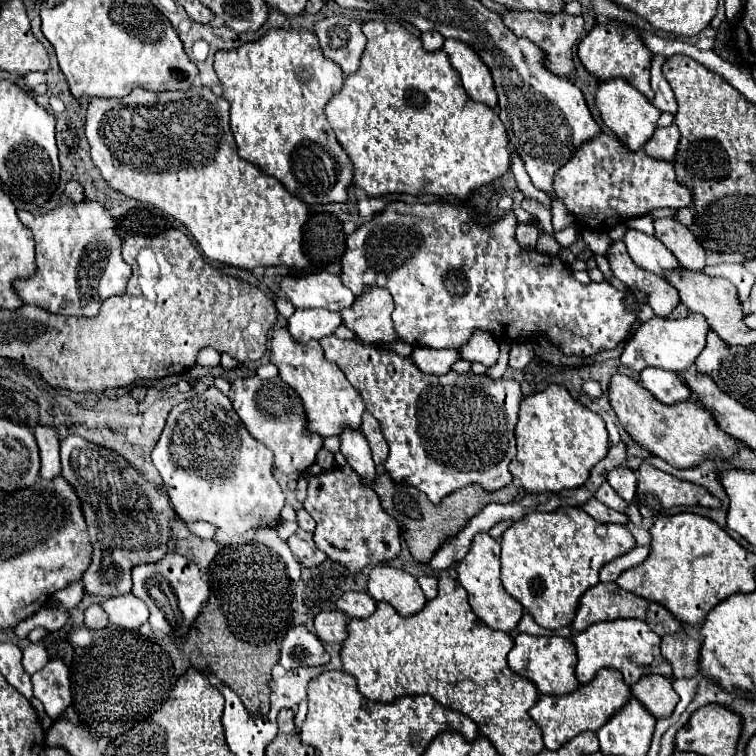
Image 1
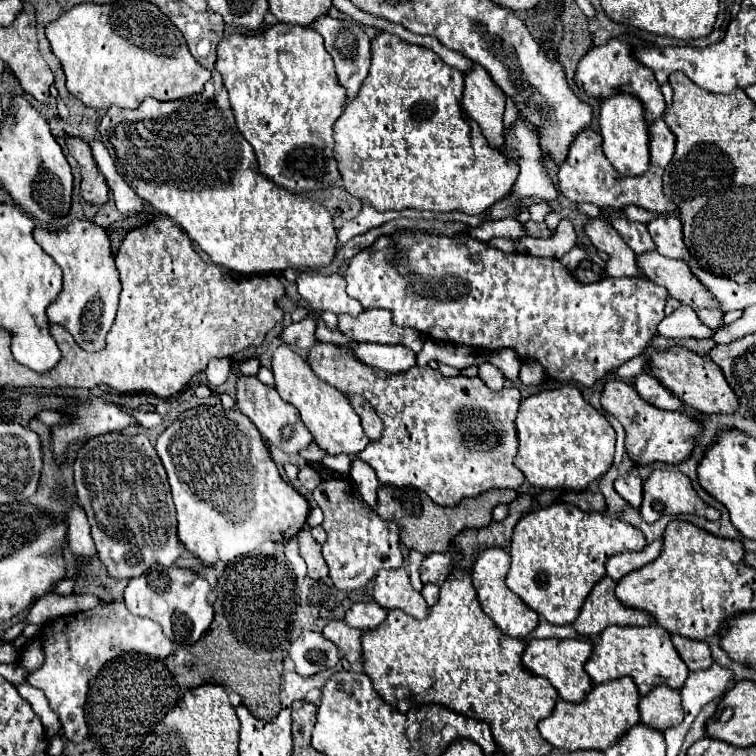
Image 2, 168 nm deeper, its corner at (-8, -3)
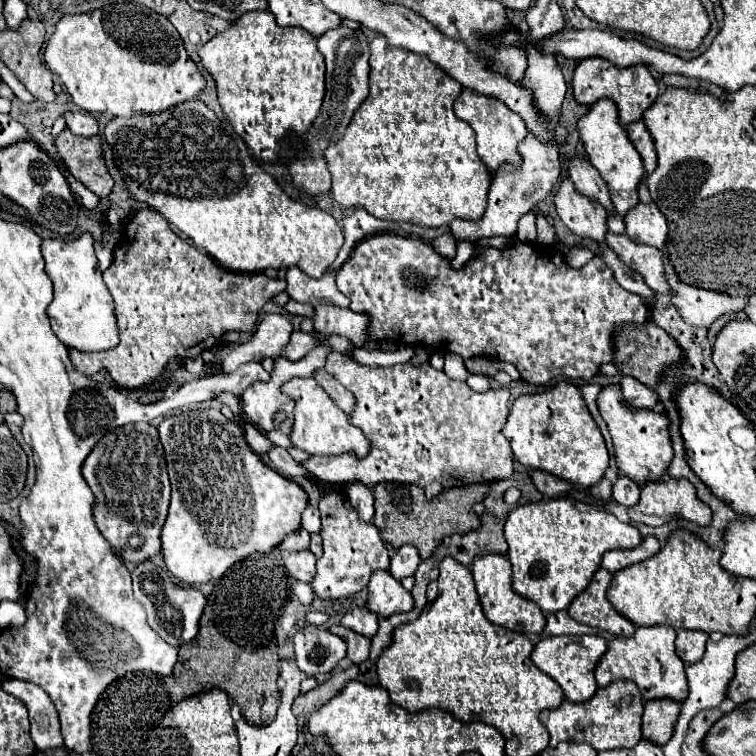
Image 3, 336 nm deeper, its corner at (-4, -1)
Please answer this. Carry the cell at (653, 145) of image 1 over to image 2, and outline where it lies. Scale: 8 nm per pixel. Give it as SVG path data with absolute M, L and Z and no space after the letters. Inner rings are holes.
M659 118L649 124L649 162L653 166L665 168L671 162L675 152L675 136L667 128L667 124Z

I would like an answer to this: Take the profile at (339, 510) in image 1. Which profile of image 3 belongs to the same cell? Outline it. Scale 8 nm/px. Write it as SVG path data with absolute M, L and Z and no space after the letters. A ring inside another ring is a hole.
M327 490L319 500L321 510L321 536L323 556L317 560L317 574L313 580L313 592L323 600L339 600L357 594L369 582L369 576L377 568L389 568L389 552L381 538L381 530L373 522L361 522L349 498Z

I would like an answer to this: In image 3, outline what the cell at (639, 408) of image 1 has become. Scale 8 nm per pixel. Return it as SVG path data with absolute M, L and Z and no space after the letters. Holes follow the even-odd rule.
M605 386L599 392L597 398L599 412L603 420L609 426L611 438L613 438L613 448L615 448L615 460L627 478L635 482L643 482L645 476L649 480L661 480L665 474L667 466L673 460L673 448L671 448L671 438L669 438L669 422L667 414L657 412L657 410L643 410L643 408L631 408L623 400L621 386Z

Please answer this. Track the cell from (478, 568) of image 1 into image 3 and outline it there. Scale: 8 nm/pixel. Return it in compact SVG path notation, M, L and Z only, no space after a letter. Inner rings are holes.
M485 554L477 556L471 566L477 594L483 606L483 612L489 622L495 626L503 626L507 630L519 630L521 634L539 634L545 626L545 616L539 606L527 598L521 598L511 590L511 562L505 554Z

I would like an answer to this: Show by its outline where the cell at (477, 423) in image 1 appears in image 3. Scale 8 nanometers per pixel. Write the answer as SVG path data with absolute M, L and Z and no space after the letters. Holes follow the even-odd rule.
M327 354L325 370L337 378L347 390L357 398L357 408L351 414L353 426L365 428L365 436L371 442L367 456L357 458L357 454L339 454L339 456L311 456L303 466L309 476L331 484L345 484L353 480L365 482L365 486L375 486L379 482L409 482L425 490L425 496L433 500L441 492L453 486L469 484L489 484L493 480L507 480L513 474L513 452L509 442L503 438L501 428L509 414L509 390L497 388L483 394L471 390L465 382L451 380L445 372L437 372L429 362L421 366L403 364L403 366L365 366L341 354Z

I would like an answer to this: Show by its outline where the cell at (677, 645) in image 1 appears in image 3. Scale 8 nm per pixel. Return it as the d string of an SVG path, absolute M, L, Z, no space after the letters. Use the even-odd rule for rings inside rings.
M679 630L679 632L677 632L677 640L675 640L677 656L679 656L685 664L695 664L695 662L699 662L699 658L703 658L703 654L705 654L707 638L709 638L709 634L705 634L705 632Z

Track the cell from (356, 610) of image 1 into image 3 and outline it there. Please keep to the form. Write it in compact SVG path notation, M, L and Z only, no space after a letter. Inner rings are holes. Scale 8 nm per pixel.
M353 606L349 612L345 612L345 616L341 618L341 624L365 638L373 638L379 628L379 616L369 608Z

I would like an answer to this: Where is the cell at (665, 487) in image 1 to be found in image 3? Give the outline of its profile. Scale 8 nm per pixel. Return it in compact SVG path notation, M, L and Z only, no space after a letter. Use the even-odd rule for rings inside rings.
M667 478L667 480L657 480L657 482L647 482L641 488L641 500L637 506L631 506L629 518L633 522L643 522L649 526L661 526L673 518L685 518L691 522L697 522L701 526L707 526L713 520L713 512L707 504L699 502L695 488L689 480L683 478Z

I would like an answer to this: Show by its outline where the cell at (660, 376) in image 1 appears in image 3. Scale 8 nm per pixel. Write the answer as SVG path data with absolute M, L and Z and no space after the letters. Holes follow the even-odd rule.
M621 378L621 390L625 396L625 402L635 408L655 408L659 404L659 396L655 390L643 386L635 378Z

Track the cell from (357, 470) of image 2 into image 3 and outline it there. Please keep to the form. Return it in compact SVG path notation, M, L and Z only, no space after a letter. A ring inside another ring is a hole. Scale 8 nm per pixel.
M351 482L347 488L347 496L363 522L373 520L373 492L363 482Z

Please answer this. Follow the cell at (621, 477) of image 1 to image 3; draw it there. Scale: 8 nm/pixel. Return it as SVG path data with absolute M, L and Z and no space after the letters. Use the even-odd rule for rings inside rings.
M619 476L613 484L613 500L623 506L635 506L639 502L639 486L631 478Z

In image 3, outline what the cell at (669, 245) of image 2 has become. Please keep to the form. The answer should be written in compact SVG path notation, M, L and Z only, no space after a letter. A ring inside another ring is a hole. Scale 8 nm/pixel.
M637 204L625 216L625 234L639 244L663 250L667 244L667 230L667 220L659 214L655 204Z

